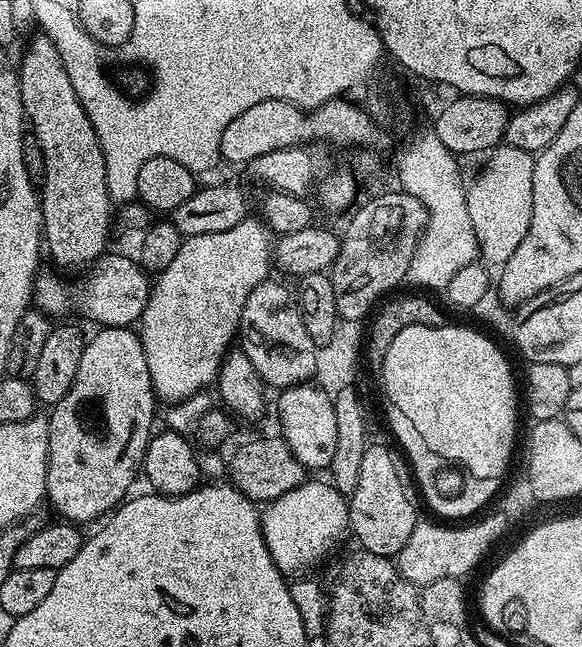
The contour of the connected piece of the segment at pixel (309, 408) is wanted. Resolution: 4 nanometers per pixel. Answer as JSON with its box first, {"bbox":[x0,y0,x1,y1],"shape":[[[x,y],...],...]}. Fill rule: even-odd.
{"bbox":[276,382,338,470],"shape":[[[312,382],[293,384],[283,389],[276,400],[276,412],[280,415],[279,435],[290,446],[294,458],[302,462],[305,470],[331,469],[334,449],[338,443],[338,418],[334,418],[334,400]]]}

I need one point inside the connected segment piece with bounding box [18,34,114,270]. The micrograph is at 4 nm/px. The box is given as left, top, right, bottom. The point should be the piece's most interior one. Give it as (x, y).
(76, 213)

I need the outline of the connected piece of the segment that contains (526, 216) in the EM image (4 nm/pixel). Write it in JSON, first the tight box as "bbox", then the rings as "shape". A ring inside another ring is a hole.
{"bbox":[467,144,534,266],"shape":[[[504,144],[491,149],[487,157],[488,165],[476,176],[476,181],[467,185],[468,209],[470,223],[474,225],[474,238],[483,263],[488,266],[502,266],[518,250],[522,238],[526,238],[526,230],[530,230],[530,218],[534,206],[534,156],[526,150],[518,150],[514,146]]]}

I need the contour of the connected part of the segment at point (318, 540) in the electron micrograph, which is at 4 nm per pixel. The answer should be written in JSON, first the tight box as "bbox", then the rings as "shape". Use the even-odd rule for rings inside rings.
{"bbox":[260,479,350,578],"shape":[[[305,479],[303,484],[282,493],[276,500],[267,501],[260,518],[260,529],[266,542],[266,550],[270,550],[270,558],[283,572],[285,577],[296,578],[301,574],[308,574],[311,568],[316,568],[350,532],[348,522],[348,501],[345,493],[338,491],[327,479],[312,480]]]}

